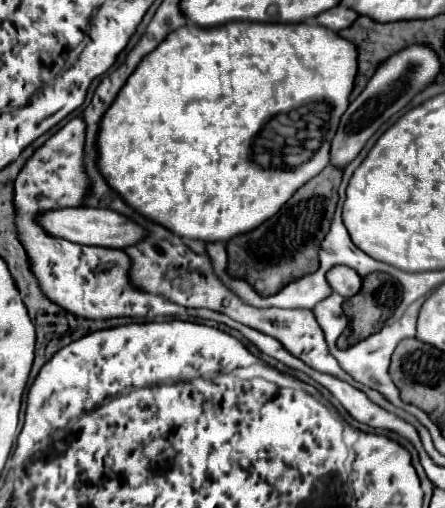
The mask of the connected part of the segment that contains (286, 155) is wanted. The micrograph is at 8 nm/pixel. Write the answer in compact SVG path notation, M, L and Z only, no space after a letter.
M230 22L218 28L198 28L198 26L182 26L174 30L150 56L144 56L126 84L120 88L118 96L110 104L108 112L104 112L98 134L96 134L96 166L108 186L116 190L122 200L134 208L144 218L166 226L170 232L178 232L178 236L202 242L228 242L230 238L254 230L262 220L268 220L278 212L290 196L306 184L306 180L314 178L322 168L328 166L330 140L338 128L340 116L348 108L348 98L354 88L354 76L358 72L356 64L356 46L336 32L312 24L260 24L260 22Z

